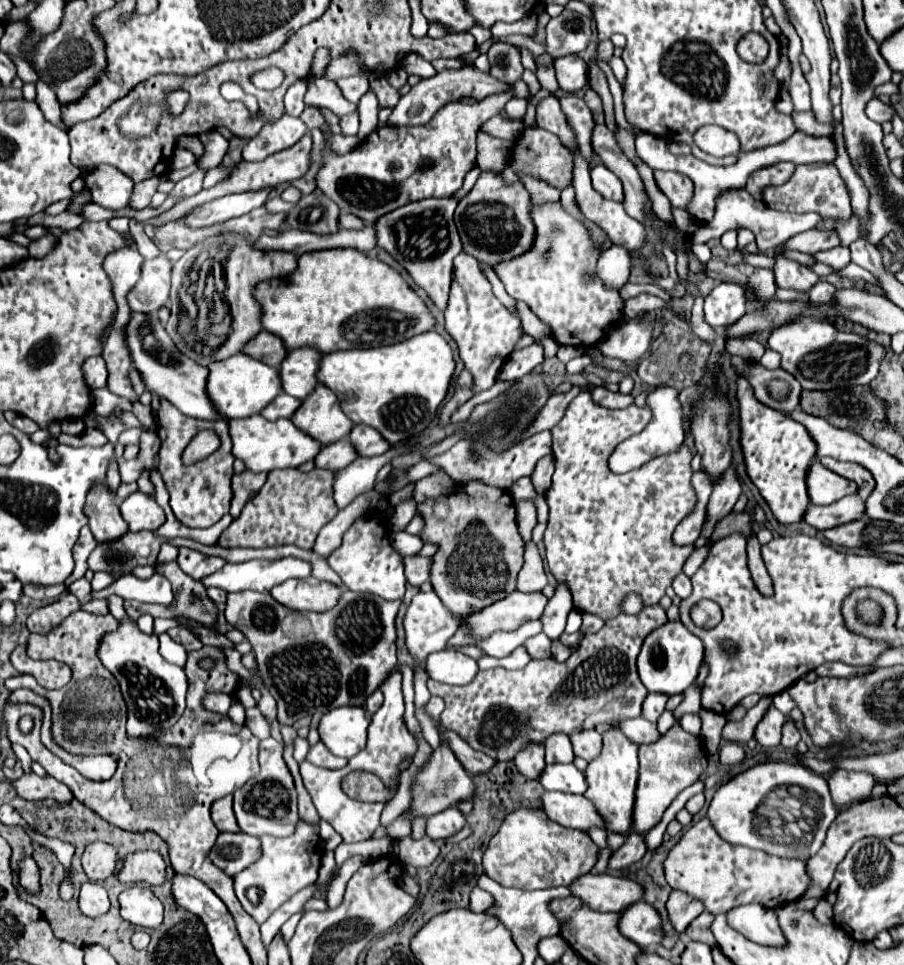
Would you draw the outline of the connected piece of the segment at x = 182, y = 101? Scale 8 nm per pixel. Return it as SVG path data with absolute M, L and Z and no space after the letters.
M171 91L169 93L169 115L171 117L181 115L187 107L187 101L189 101L189 95L185 91Z

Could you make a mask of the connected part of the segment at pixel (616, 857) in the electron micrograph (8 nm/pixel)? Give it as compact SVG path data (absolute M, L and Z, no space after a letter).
M629 833L625 843L617 851L613 851L613 855L609 859L609 869L625 869L625 867L633 865L635 861L639 861L645 853L647 853L645 835Z

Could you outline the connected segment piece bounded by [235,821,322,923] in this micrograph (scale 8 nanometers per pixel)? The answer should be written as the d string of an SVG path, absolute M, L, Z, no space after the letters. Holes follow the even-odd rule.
M299 821L295 827L295 833L289 837L273 837L263 835L261 841L261 859L257 859L253 865L243 869L235 875L235 893L241 901L243 909L257 921L265 923L273 907L281 907L285 901L289 901L297 891L309 887L317 879L317 871L321 865L322 851L319 850L319 827L313 823ZM247 891L253 891L253 899L247 897Z

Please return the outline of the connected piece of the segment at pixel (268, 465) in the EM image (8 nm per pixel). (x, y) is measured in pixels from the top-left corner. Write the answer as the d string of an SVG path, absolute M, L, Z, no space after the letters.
M253 415L239 421L229 421L229 435L233 441L233 449L231 449L233 457L241 459L245 467L253 473L299 467L301 463L311 461L321 449L321 443L299 431L289 419L267 421L261 415Z

